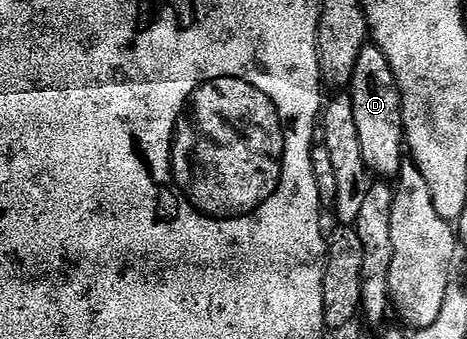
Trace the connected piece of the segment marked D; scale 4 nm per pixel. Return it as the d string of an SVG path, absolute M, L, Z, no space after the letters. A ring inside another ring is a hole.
M369 45L361 53L349 94L353 101L353 117L357 120L357 133L361 137L361 157L365 157L368 172L375 174L376 171L379 174L376 176L383 181L394 180L405 162L403 102L389 57L385 57L380 47Z

